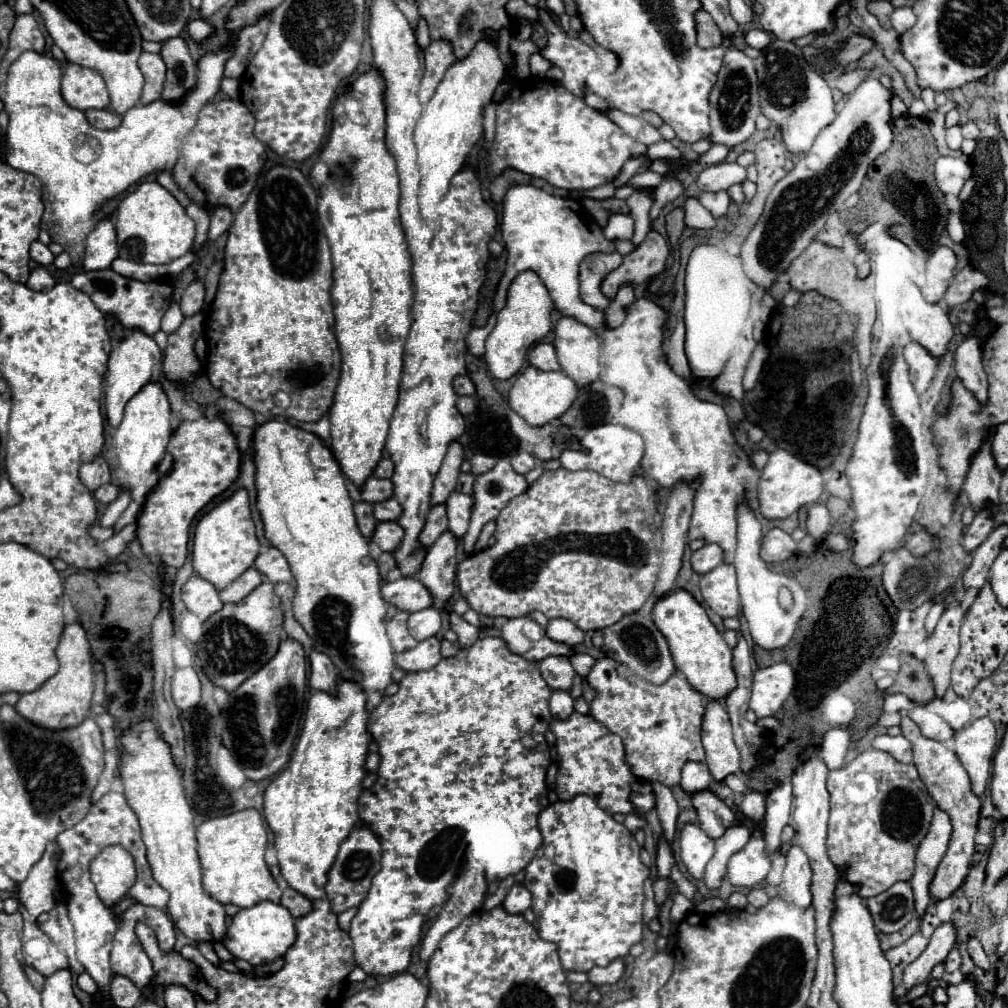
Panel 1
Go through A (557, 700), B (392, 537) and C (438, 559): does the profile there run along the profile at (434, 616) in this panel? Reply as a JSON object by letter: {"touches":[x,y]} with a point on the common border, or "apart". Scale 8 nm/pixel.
{"A":"apart","B":"apart","C":{"touches":[437,608]}}

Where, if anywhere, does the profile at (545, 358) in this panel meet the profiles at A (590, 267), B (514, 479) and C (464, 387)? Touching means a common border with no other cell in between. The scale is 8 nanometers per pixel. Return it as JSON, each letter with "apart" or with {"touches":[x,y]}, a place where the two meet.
{"A":"apart","B":"apart","C":"apart"}

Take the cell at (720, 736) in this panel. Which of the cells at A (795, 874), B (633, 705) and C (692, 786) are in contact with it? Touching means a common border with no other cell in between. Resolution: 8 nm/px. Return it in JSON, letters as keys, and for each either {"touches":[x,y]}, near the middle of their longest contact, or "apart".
{"A":"apart","B":{"touches":[701,731]},"C":{"touches":[708,770]}}

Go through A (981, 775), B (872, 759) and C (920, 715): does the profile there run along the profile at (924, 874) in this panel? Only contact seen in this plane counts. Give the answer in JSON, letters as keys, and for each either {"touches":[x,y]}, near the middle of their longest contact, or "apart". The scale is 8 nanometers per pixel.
{"A":"apart","B":{"touches":[920,843]},"C":"apart"}

